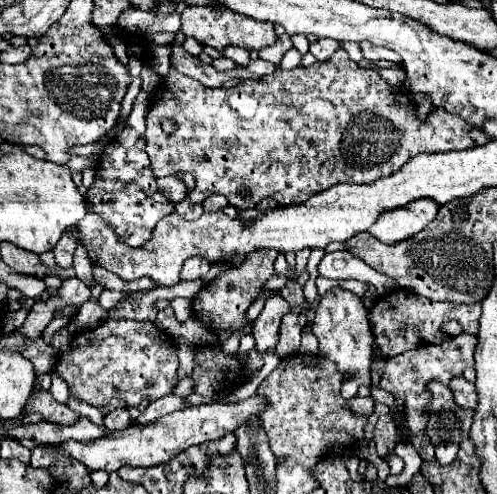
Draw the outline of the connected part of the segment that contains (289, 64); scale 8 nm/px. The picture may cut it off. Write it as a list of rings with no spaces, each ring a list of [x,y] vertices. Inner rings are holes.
[[[291,48],[291,50],[283,56],[283,60],[281,60],[281,66],[285,66],[285,70],[291,70],[291,68],[295,68],[295,66],[299,66],[299,64],[301,64],[301,54],[299,54],[297,48]]]

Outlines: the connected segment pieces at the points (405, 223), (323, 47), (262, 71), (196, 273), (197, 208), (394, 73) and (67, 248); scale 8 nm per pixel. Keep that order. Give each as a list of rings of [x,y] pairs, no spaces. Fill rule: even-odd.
[[[421,198],[417,202],[409,202],[409,206],[401,206],[401,210],[385,210],[369,232],[381,242],[395,244],[423,230],[437,216],[437,210],[437,202]]]
[[[321,38],[321,40],[317,40],[317,42],[311,44],[311,50],[309,50],[309,52],[311,52],[319,62],[323,62],[323,60],[329,60],[337,48],[339,48],[339,42],[329,42],[327,38]]]
[[[260,58],[251,61],[245,69],[259,76],[272,74],[276,70],[276,66],[270,62],[261,60]]]
[[[189,258],[181,270],[181,280],[197,280],[203,278],[209,270],[209,262],[205,258]]]
[[[187,197],[176,203],[174,208],[179,215],[188,221],[199,219],[204,212],[201,204],[193,203]]]
[[[385,68],[385,70],[379,70],[379,74],[381,74],[383,78],[387,78],[389,82],[393,82],[393,84],[401,84],[401,82],[405,80],[403,68]]]
[[[63,234],[61,240],[57,242],[57,246],[53,248],[53,256],[55,256],[55,262],[61,266],[61,268],[69,268],[71,262],[73,262],[73,252],[77,248],[77,240],[69,234]]]

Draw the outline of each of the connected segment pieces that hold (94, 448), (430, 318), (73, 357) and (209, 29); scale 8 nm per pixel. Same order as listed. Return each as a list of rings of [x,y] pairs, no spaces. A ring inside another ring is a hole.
[[[255,394],[247,400],[233,402],[233,404],[225,404],[225,402],[199,404],[199,406],[189,406],[185,410],[177,410],[173,414],[161,416],[157,422],[151,422],[145,426],[129,426],[121,432],[111,432],[93,442],[65,442],[61,444],[61,450],[71,454],[75,460],[83,462],[87,470],[115,472],[125,464],[147,468],[147,466],[169,462],[173,456],[181,454],[189,446],[211,442],[221,438],[221,434],[235,432],[239,426],[247,424],[249,416],[261,416],[263,410],[265,410],[265,398],[261,398],[261,394]]]
[[[393,290],[385,298],[377,298],[371,308],[371,324],[375,334],[375,348],[381,356],[397,356],[405,350],[423,346],[423,344],[441,344],[447,334],[443,332],[443,324],[449,320],[457,320],[465,332],[477,334],[481,318],[481,304],[456,304],[455,302],[431,302],[419,294],[411,294],[409,290]]]
[[[107,320],[97,328],[79,332],[71,342],[71,350],[59,356],[55,372],[63,376],[77,398],[109,414],[115,408],[139,406],[143,398],[157,400],[171,394],[179,380],[177,366],[173,340],[153,322]]]
[[[189,6],[181,14],[181,32],[185,36],[197,38],[205,46],[213,46],[217,50],[223,50],[225,46],[241,46],[245,50],[259,50],[263,46],[275,44],[277,36],[269,22],[253,22],[253,18],[241,18],[241,14],[233,14],[231,10],[219,12],[213,8],[199,8]]]

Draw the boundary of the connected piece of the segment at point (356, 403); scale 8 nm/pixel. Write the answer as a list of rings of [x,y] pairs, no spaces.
[[[351,398],[349,400],[349,408],[361,412],[361,414],[371,414],[373,412],[373,400],[371,398]]]

